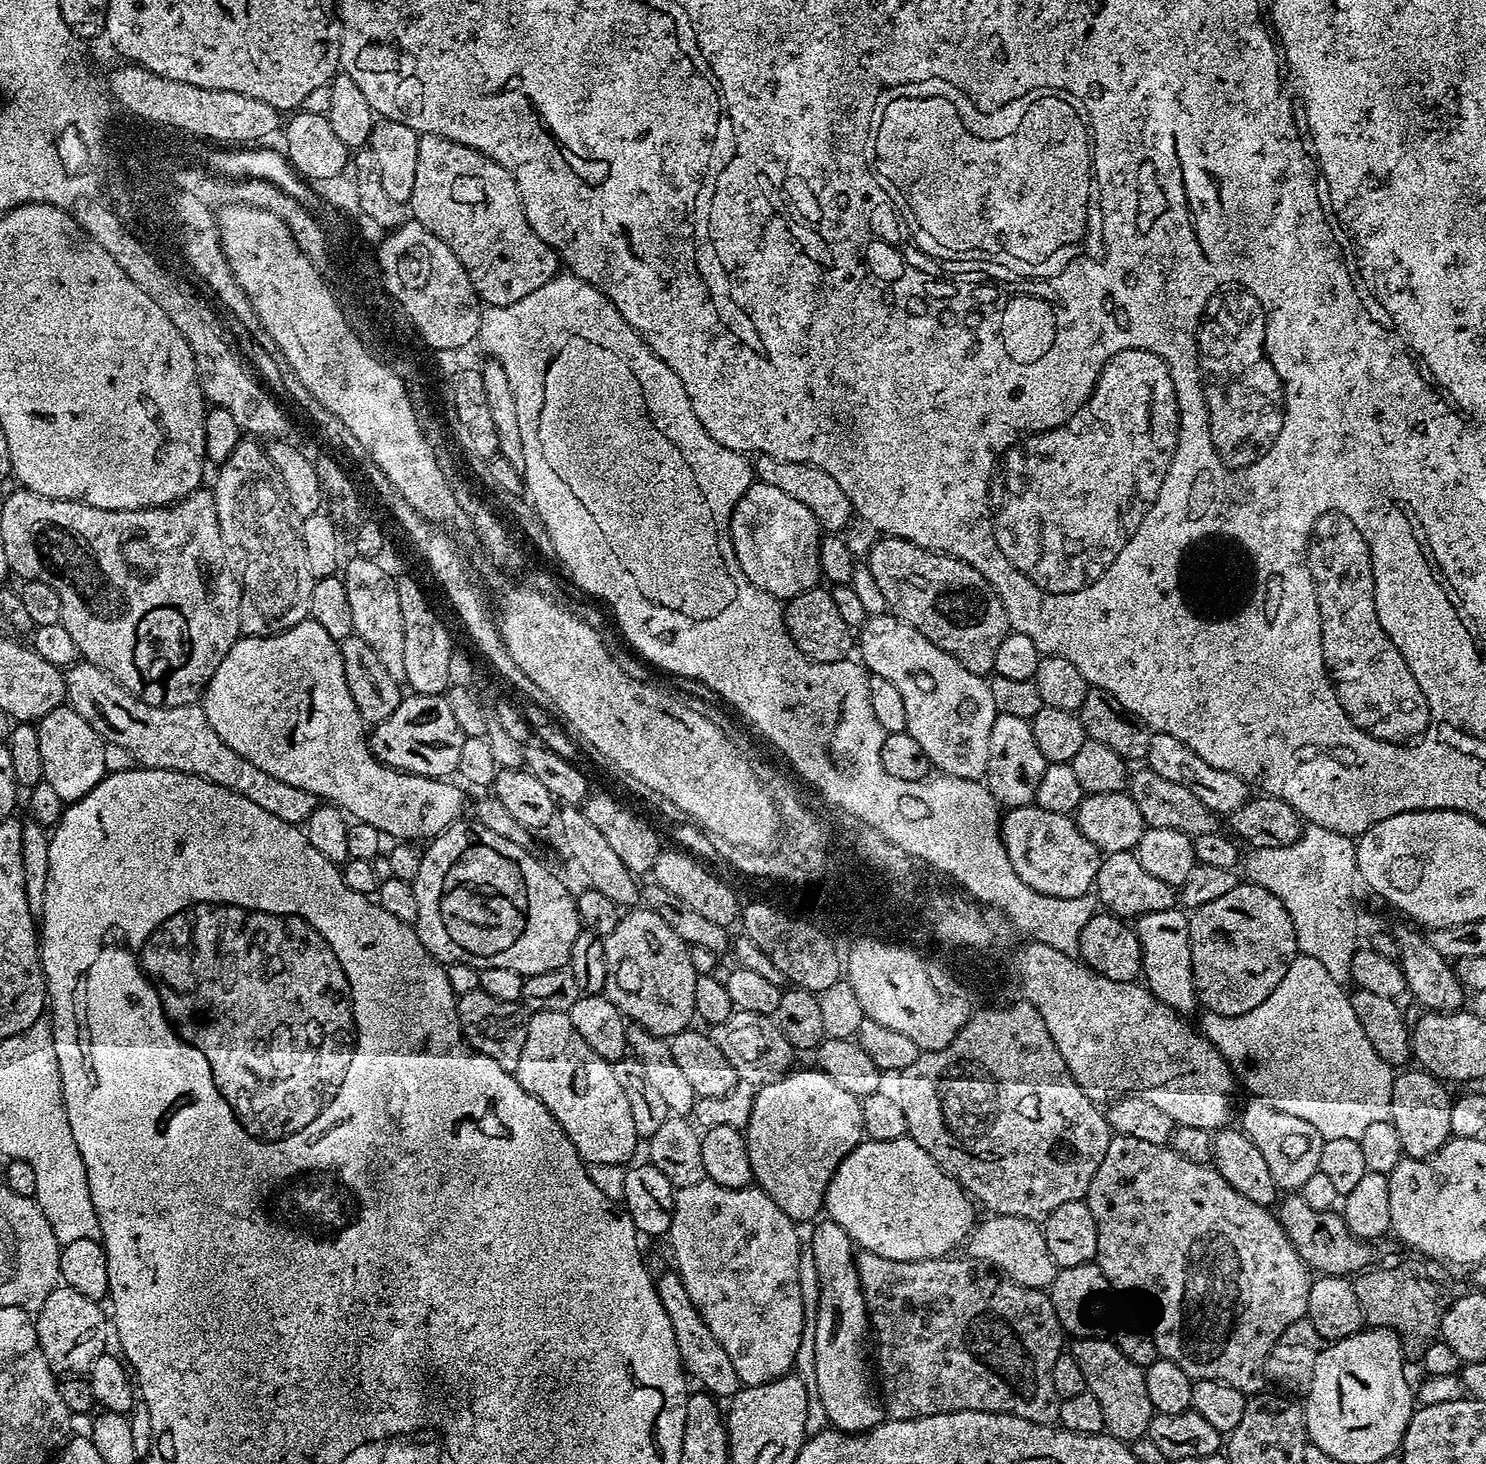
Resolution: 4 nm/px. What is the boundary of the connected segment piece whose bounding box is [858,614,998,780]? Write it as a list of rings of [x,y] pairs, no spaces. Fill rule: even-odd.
[[[891,614],[865,620],[858,629],[858,652],[859,648],[865,669],[894,682],[902,694],[908,715],[906,731],[926,750],[929,765],[946,776],[980,780],[988,771],[990,730],[998,715],[988,680],[966,670],[914,626]]]

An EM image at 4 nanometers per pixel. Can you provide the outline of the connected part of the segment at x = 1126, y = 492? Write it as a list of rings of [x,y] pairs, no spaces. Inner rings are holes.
[[[1132,344],[1132,348],[1116,348],[1112,356],[1104,356],[1104,365],[1094,382],[1094,390],[1086,400],[1080,400],[1060,424],[1048,424],[1048,428],[1023,428],[1012,435],[1012,440],[992,456],[992,468],[988,468],[988,480],[984,484],[984,512],[988,512],[988,529],[992,536],[992,545],[1000,552],[1006,566],[1006,572],[1015,583],[1036,588],[1043,596],[1080,596],[1080,592],[1088,592],[1088,588],[1096,588],[1112,568],[1116,568],[1116,560],[1124,556],[1124,551],[1140,528],[1148,521],[1152,508],[1160,504],[1160,492],[1168,488],[1172,464],[1176,464],[1176,456],[1180,453],[1180,440],[1184,432],[1184,412],[1180,408],[1180,391],[1176,384],[1176,375],[1172,373],[1172,364],[1168,356],[1156,352],[1156,348],[1140,348],[1140,344]]]

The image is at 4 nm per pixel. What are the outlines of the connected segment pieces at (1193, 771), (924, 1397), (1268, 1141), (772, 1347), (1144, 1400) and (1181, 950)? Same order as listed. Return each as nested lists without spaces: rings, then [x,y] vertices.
[[[1152,733],[1146,764],[1159,777],[1186,787],[1214,813],[1237,812],[1250,799],[1250,785],[1242,778],[1238,778],[1238,774],[1230,774],[1230,770],[1218,770],[1218,766],[1210,766],[1210,762],[1202,762],[1202,758],[1198,758],[1198,754],[1194,754],[1194,750],[1186,746],[1186,742],[1178,742],[1174,734]]]
[[[863,1250],[855,1257],[874,1333],[882,1407],[891,1419],[917,1420],[943,1412],[1000,1412],[1035,1424],[1052,1426],[1059,1421],[1061,1399],[1054,1390],[1054,1362],[1062,1355],[1066,1333],[1047,1291],[1015,1284],[991,1271],[975,1272],[968,1258],[891,1260]]]
[[[1259,1098],[1249,1099],[1244,1108],[1244,1124],[1242,1130],[1258,1146],[1262,1158],[1266,1158],[1266,1166],[1270,1166],[1270,1178],[1274,1178],[1277,1189],[1292,1194],[1303,1184],[1308,1184],[1320,1170],[1322,1146],[1325,1139],[1310,1126],[1310,1122],[1302,1122],[1302,1118],[1294,1118],[1294,1114],[1282,1114],[1274,1106]]]
[[[705,1178],[694,1186],[686,1186],[675,1193],[673,1202],[673,1221],[666,1235],[666,1242],[672,1247],[672,1256],[676,1259],[675,1271],[680,1273],[682,1286],[686,1286],[686,1294],[690,1294],[690,1302],[698,1310],[698,1314],[706,1322],[710,1334],[718,1338],[722,1350],[730,1354],[730,1362],[734,1362],[734,1370],[738,1370],[738,1378],[741,1385],[768,1384],[771,1380],[777,1380],[779,1376],[789,1375],[793,1371],[796,1355],[802,1342],[802,1334],[806,1331],[806,1313],[802,1302],[802,1290],[800,1289],[800,1254],[802,1241],[797,1225],[769,1198],[759,1186],[746,1188],[727,1188],[718,1186],[718,1182]]]
[[[1093,1334],[1077,1339],[1075,1341],[1076,1345],[1070,1348],[1070,1354],[1078,1362],[1082,1374],[1086,1377],[1088,1392],[1094,1394],[1094,1398],[1098,1398],[1098,1403],[1102,1406],[1104,1432],[1107,1435],[1113,1436],[1116,1440],[1123,1440],[1125,1442],[1137,1440],[1139,1436],[1147,1436],[1148,1427],[1154,1413],[1152,1403],[1150,1402],[1150,1394],[1146,1394],[1144,1369],[1139,1368],[1134,1362],[1130,1362],[1130,1358],[1126,1358],[1126,1354],[1122,1354],[1122,1350],[1118,1350],[1118,1346],[1111,1339],[1099,1340],[1100,1338],[1099,1335]]]
[[[1179,907],[1170,910],[1147,912],[1135,917],[1136,937],[1142,950],[1142,980],[1148,991],[1153,992],[1163,1004],[1170,1006],[1177,1014],[1189,1014],[1198,1008],[1196,987],[1192,981],[1192,955],[1190,954],[1189,913]]]

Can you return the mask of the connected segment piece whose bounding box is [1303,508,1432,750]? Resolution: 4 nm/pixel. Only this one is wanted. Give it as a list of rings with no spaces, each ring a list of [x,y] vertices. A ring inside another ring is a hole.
[[[1324,508],[1324,512],[1316,512],[1312,516],[1312,524],[1308,524],[1308,532],[1304,535],[1304,572],[1308,572],[1308,588],[1312,588],[1312,608],[1316,608],[1316,628],[1320,628],[1320,668],[1324,668],[1324,680],[1328,680],[1328,692],[1332,692],[1332,700],[1336,700],[1336,708],[1344,712],[1344,720],[1360,732],[1360,736],[1368,736],[1368,740],[1376,740],[1376,744],[1388,744],[1388,748],[1420,748],[1424,740],[1428,740],[1428,732],[1432,732],[1432,700],[1428,700],[1428,692],[1424,684],[1420,684],[1420,676],[1416,676],[1412,664],[1408,664],[1408,656],[1404,656],[1404,648],[1396,644],[1394,633],[1388,632],[1384,625],[1378,590],[1380,583],[1376,580],[1376,556],[1372,556],[1372,543],[1364,536],[1364,528],[1360,528],[1358,518],[1348,516],[1344,508]]]

